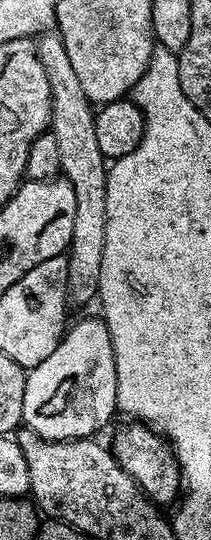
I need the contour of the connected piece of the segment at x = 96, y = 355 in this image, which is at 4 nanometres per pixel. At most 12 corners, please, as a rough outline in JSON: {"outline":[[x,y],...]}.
{"outline":[[103,319],[65,331],[26,378],[24,424],[95,437],[117,415]]}

